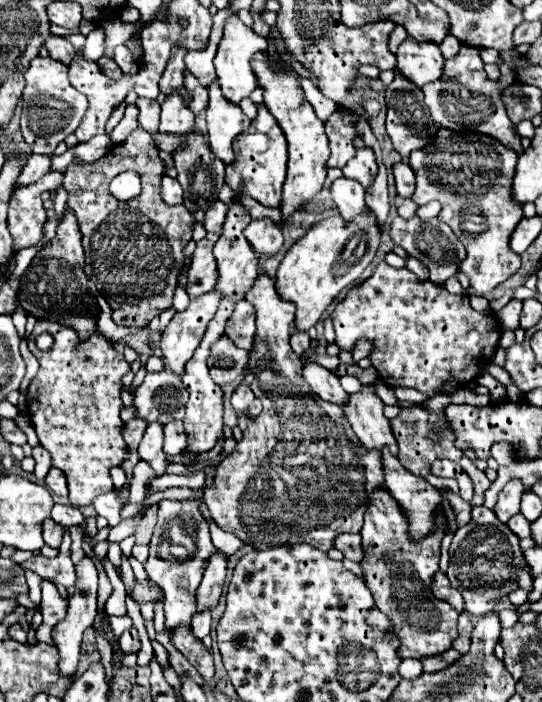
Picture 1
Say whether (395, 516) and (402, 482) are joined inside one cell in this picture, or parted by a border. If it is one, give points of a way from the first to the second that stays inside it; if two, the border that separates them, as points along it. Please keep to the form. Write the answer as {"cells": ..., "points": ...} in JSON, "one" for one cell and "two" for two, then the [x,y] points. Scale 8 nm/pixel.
{"cells":"two","points":[[384,485],[408,515],[413,539],[423,538],[423,535],[432,531],[433,515],[435,515],[438,508],[441,508]]}

